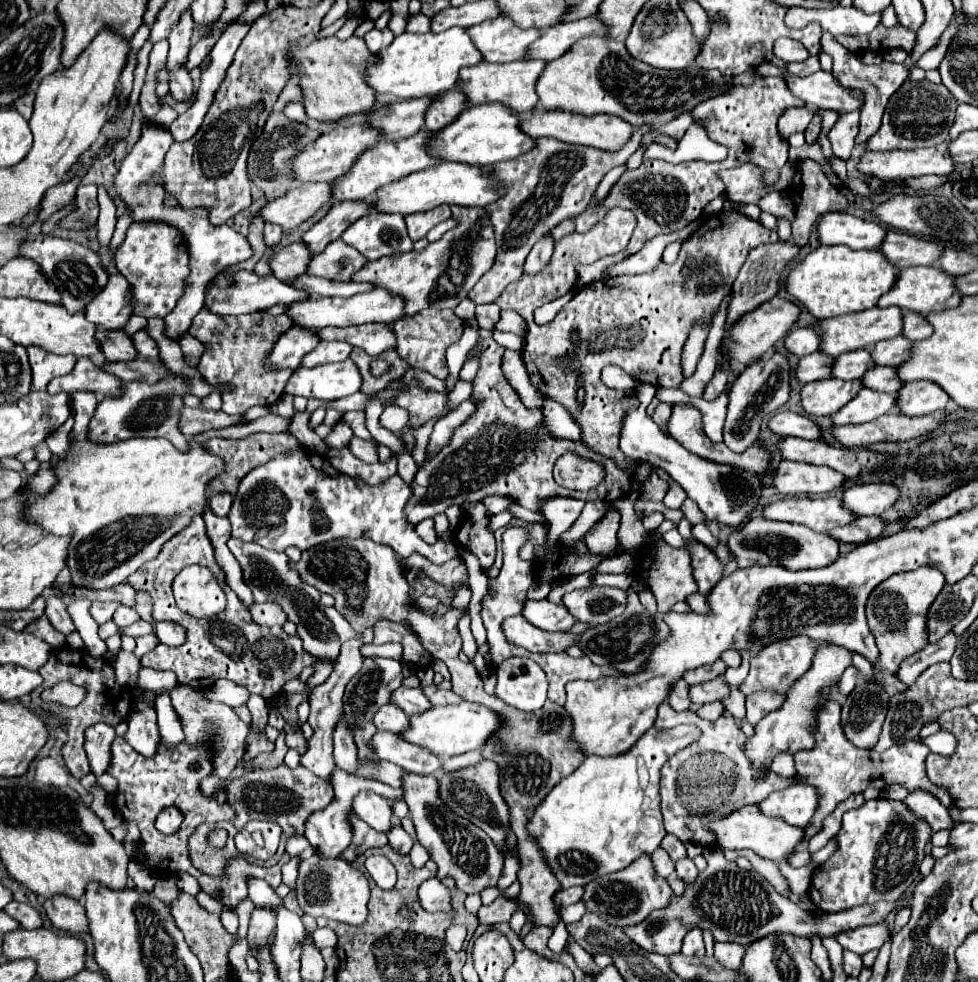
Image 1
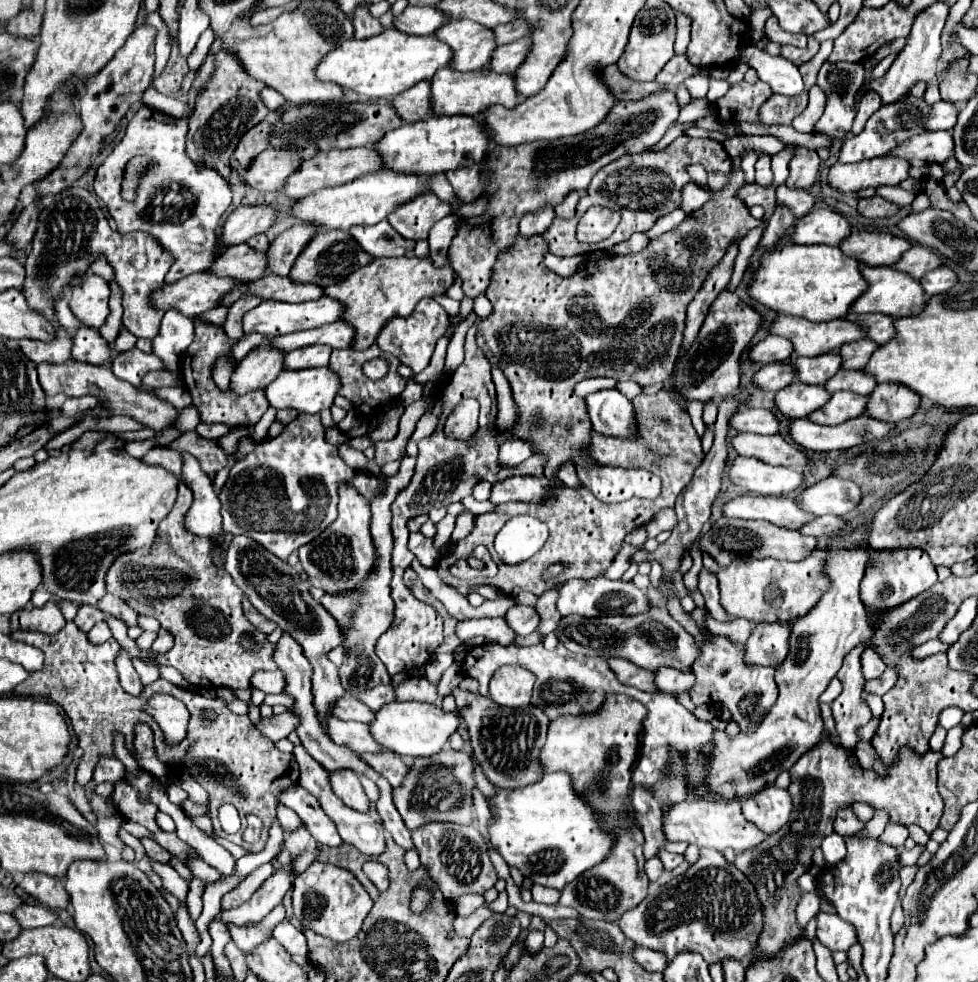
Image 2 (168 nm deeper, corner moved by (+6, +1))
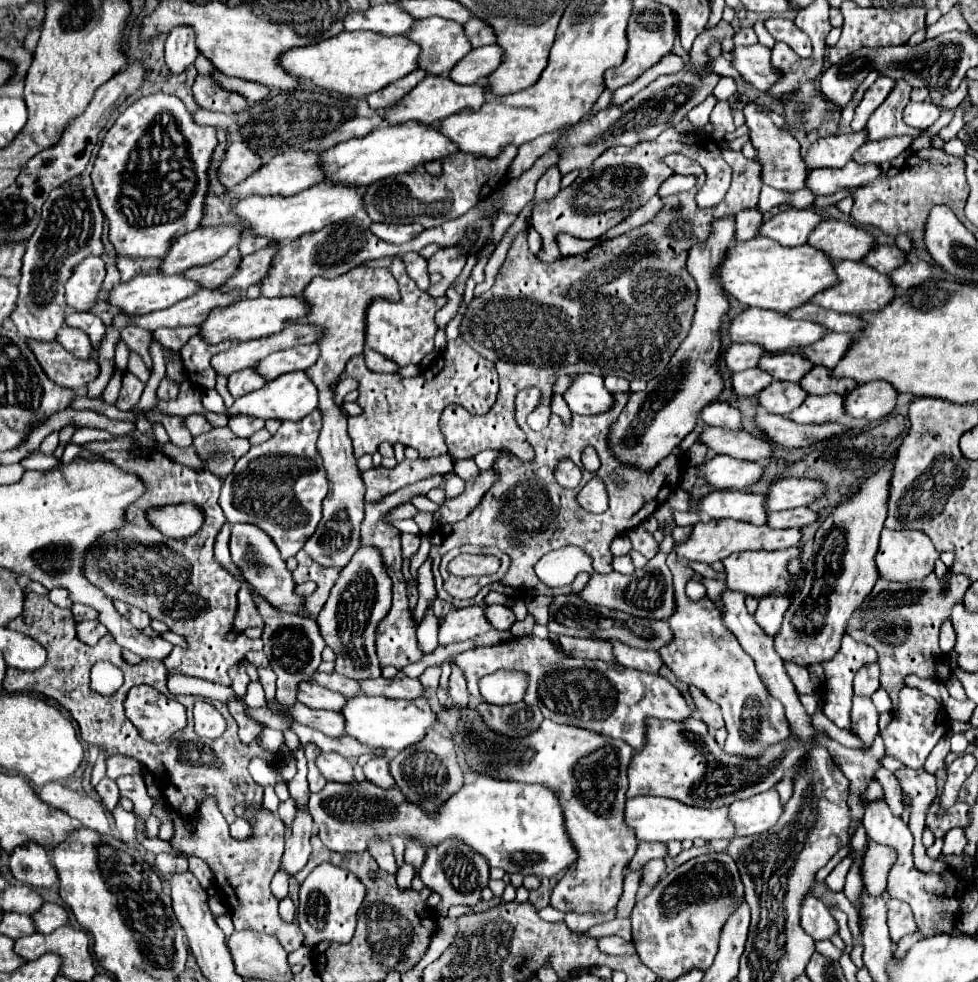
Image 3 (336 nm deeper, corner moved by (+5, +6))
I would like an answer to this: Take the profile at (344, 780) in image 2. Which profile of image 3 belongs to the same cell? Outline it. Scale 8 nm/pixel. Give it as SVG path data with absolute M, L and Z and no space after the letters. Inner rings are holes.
M321 753L317 757L317 767L327 781L337 781L337 783L345 783L345 785L355 781L353 763L335 753Z

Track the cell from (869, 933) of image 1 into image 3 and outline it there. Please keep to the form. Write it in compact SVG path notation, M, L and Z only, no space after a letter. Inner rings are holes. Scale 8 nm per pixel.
M811 895L807 897L807 901L803 901L801 925L815 941L825 941L825 939L831 939L833 935L839 933L839 925L831 917L831 913L827 911L825 903L817 897L811 897Z

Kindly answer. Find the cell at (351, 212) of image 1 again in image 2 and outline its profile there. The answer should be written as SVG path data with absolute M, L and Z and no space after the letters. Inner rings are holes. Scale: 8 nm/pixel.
M294 224L276 240L272 240L270 248L266 250L266 260L270 262L266 274L288 274L290 268L294 266L294 260L314 234L316 234L314 226Z

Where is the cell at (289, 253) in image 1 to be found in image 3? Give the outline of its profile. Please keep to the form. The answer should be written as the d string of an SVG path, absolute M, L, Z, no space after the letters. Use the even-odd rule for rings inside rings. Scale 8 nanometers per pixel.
M233 247L219 261L187 269L185 277L191 277L193 281L203 281L203 287L219 289L235 275L235 271L239 269L239 263L241 263L241 253L239 253L237 247Z

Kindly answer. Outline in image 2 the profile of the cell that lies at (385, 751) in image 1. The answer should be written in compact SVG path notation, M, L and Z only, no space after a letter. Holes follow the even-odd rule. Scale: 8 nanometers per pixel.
M332 716L326 720L326 732L334 744L346 746L354 752L380 752L382 750L382 746L378 746L374 738L370 736L366 724L360 724L360 722L344 722Z

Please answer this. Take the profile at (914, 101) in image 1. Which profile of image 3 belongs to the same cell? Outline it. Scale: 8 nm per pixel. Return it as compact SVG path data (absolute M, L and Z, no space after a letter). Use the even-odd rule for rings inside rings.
M867 129L859 131L859 133L853 133L853 131L847 131L847 133L839 133L839 135L831 135L831 137L823 137L823 139L817 139L809 153L807 153L807 167L815 169L815 167L843 167L847 161L853 159L853 153L867 141Z

